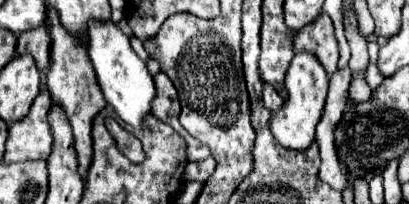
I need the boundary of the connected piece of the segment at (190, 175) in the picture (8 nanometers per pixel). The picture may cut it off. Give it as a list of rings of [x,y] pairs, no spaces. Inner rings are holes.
[[[210,155],[204,160],[188,162],[183,174],[183,178],[186,182],[190,182],[192,180],[204,183],[214,172],[215,168],[215,159]]]

